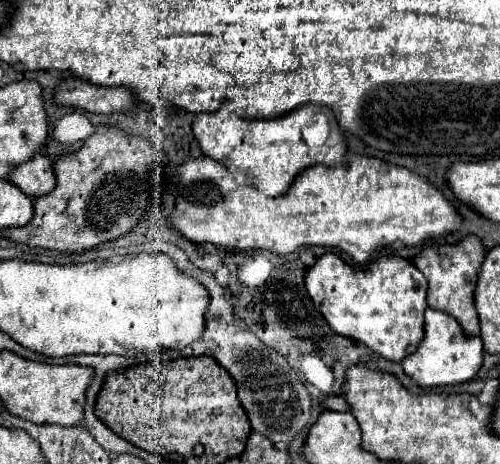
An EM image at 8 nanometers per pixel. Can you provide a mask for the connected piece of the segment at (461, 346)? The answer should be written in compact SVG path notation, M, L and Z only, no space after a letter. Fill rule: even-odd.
M426 309L426 327L424 327L424 341L416 353L408 355L402 361L404 373L412 377L424 389L440 389L440 387L456 387L466 381L472 381L484 361L484 345L480 337L466 335L460 329L460 323L448 313L440 313L434 309Z

